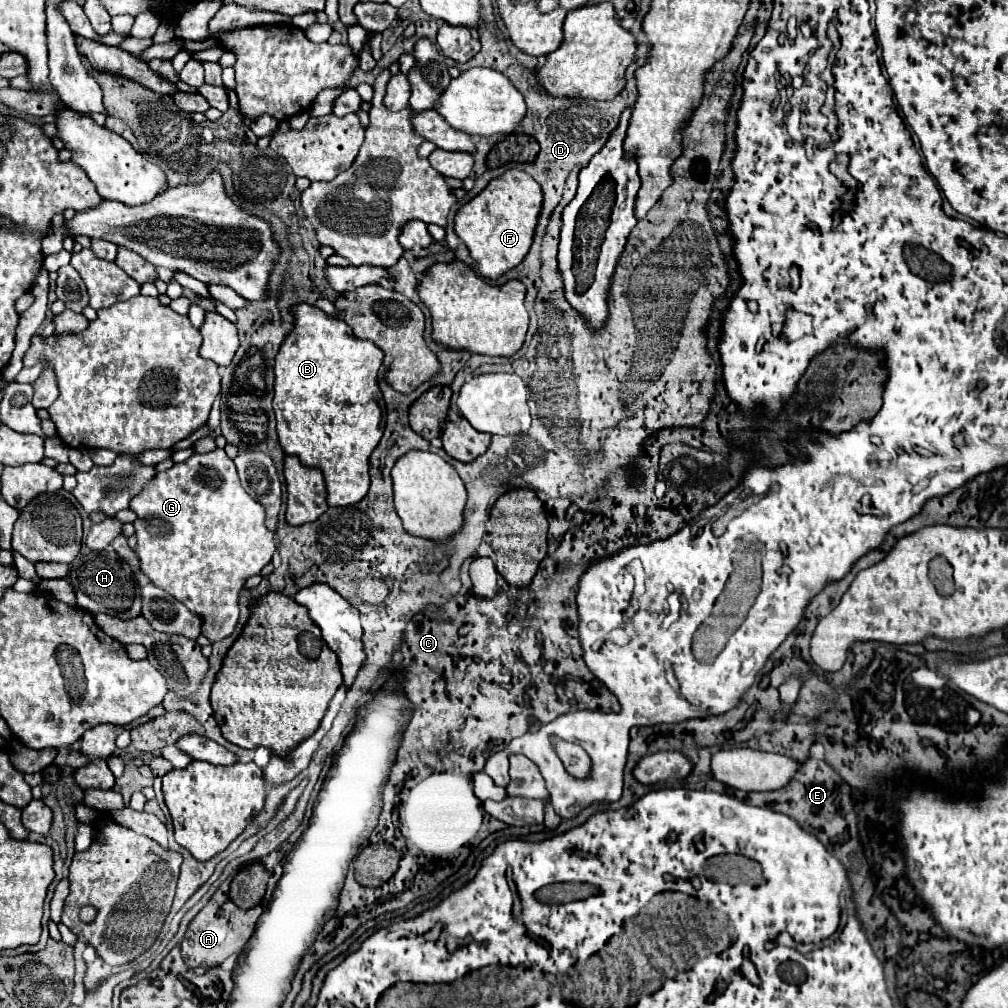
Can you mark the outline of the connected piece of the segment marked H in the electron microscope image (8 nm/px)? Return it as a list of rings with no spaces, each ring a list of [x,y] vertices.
[[[106,547],[104,551],[88,553],[82,557],[82,565],[74,567],[70,573],[70,585],[76,589],[78,607],[84,611],[96,611],[96,613],[108,613],[118,619],[134,619],[142,613],[142,593],[138,587],[138,581],[134,577],[134,571],[126,561],[122,561],[112,547]]]

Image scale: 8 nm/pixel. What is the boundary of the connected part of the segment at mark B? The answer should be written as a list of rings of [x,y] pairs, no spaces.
[[[296,305],[296,325],[280,345],[274,365],[274,413],[278,421],[278,439],[286,455],[296,455],[302,465],[320,467],[328,483],[328,505],[348,507],[364,499],[370,487],[368,459],[376,449],[382,429],[382,407],[378,371],[384,363],[384,353],[372,341],[354,337],[350,325],[342,319],[328,317],[312,305]]]

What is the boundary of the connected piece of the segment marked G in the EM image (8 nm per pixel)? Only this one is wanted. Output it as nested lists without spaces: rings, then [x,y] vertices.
[[[214,449],[206,455],[194,453],[188,461],[176,463],[172,469],[158,473],[156,479],[132,499],[130,507],[138,515],[134,527],[138,537],[136,555],[140,559],[142,573],[156,587],[168,591],[192,613],[204,619],[202,635],[206,635],[210,643],[226,639],[238,623],[238,601],[246,579],[260,573],[276,551],[274,531],[264,525],[266,511],[242,489],[234,461],[224,453],[224,449]]]

